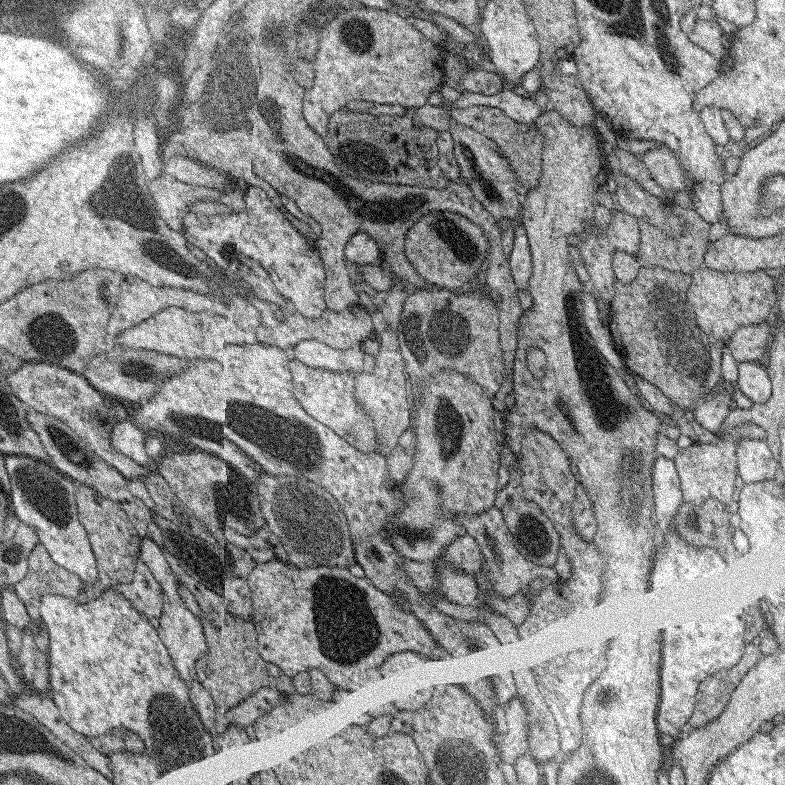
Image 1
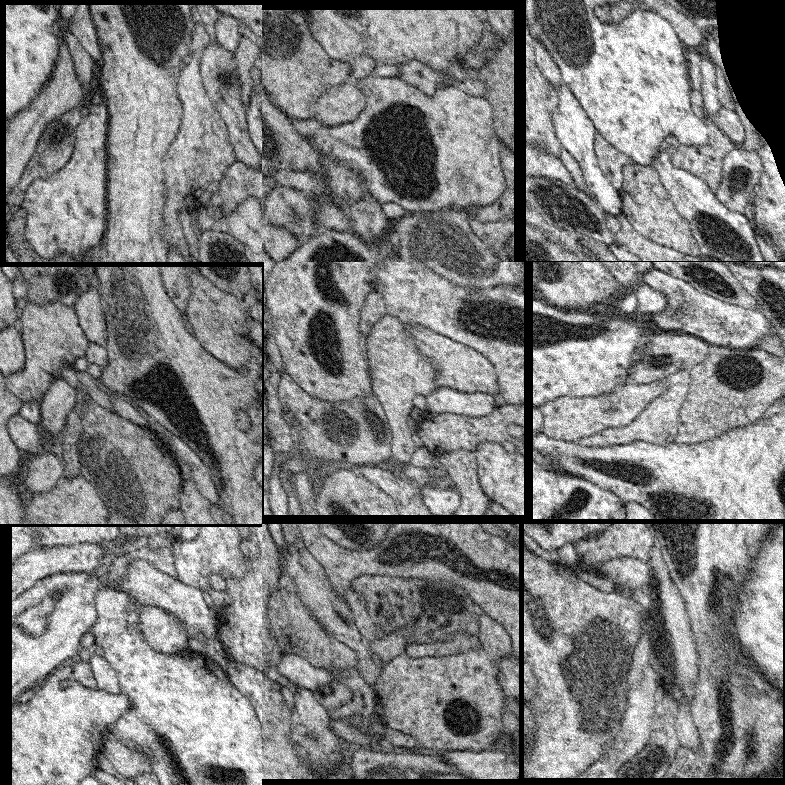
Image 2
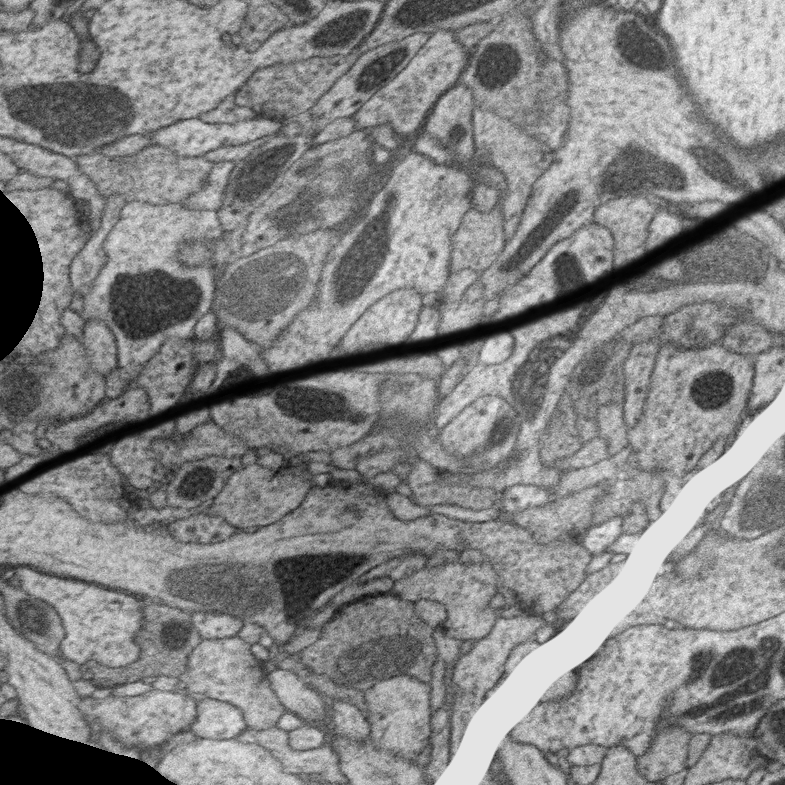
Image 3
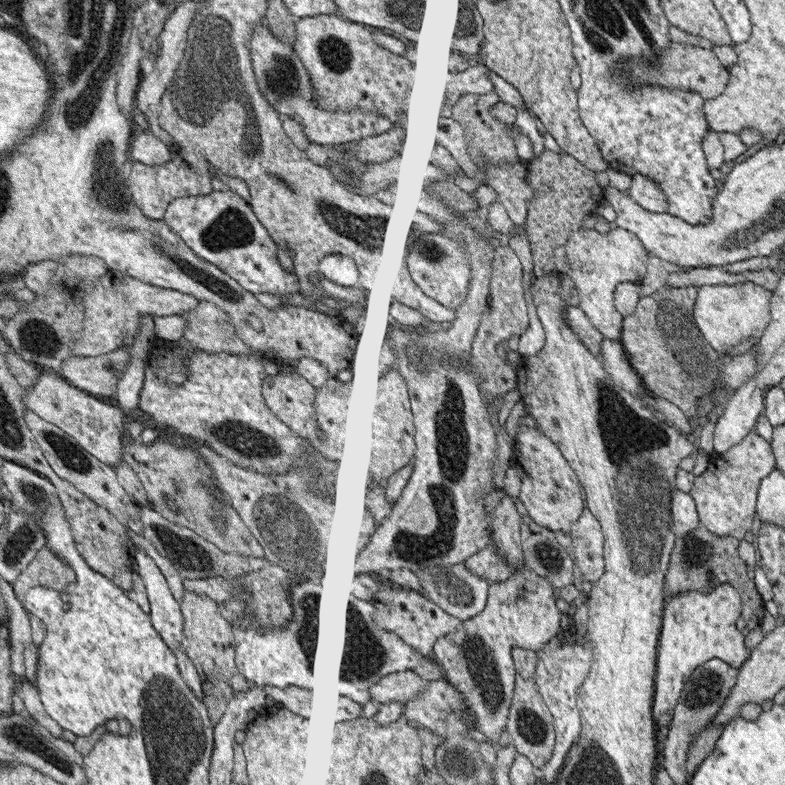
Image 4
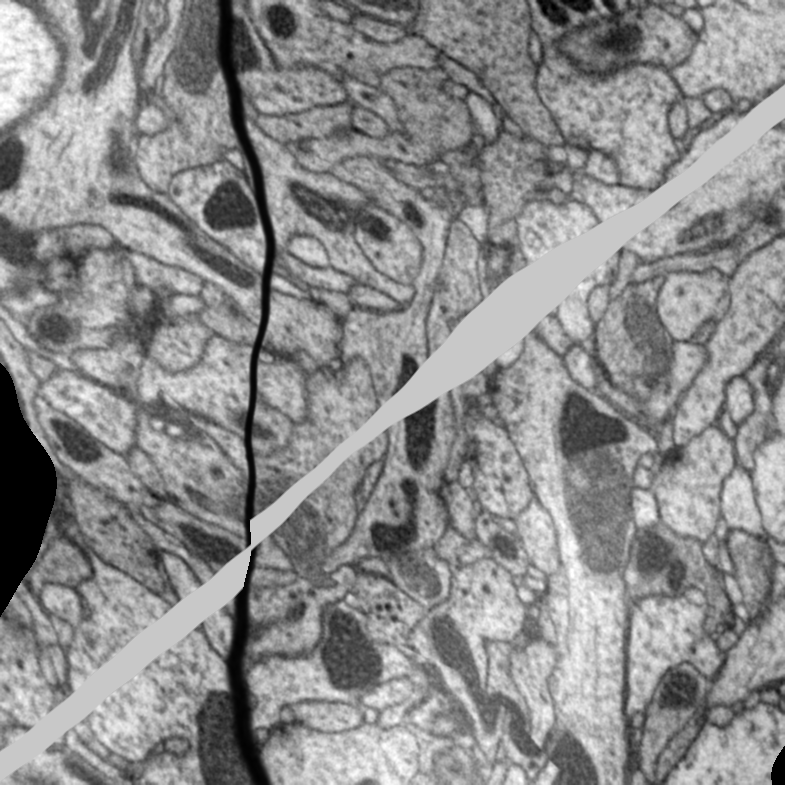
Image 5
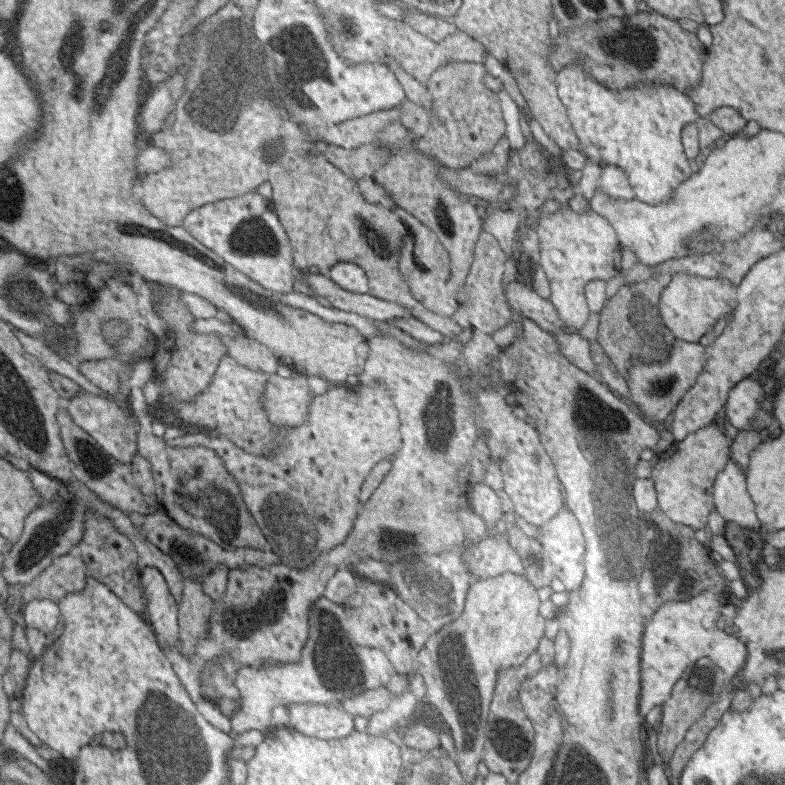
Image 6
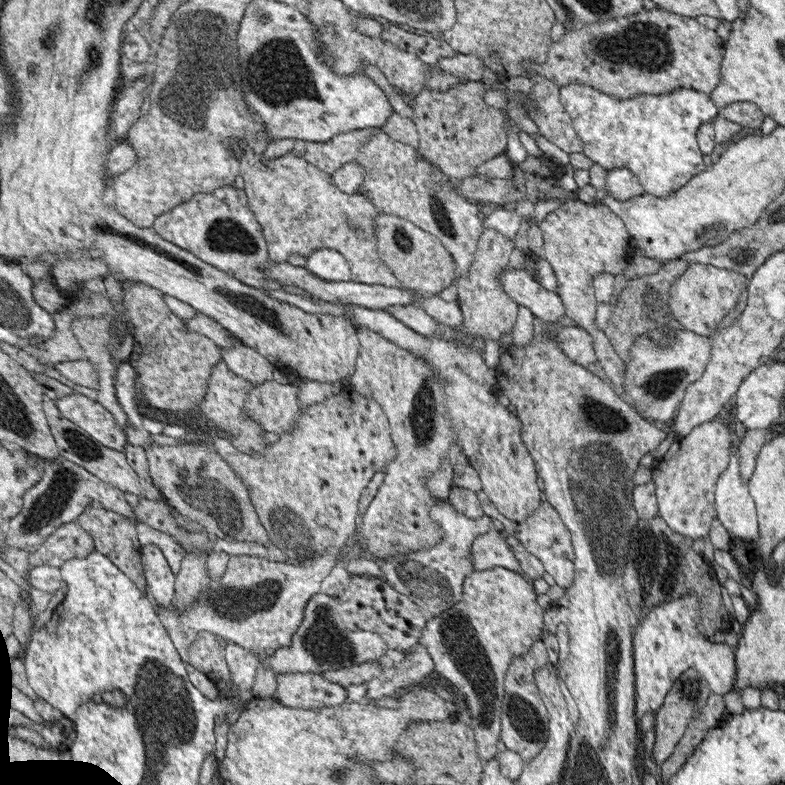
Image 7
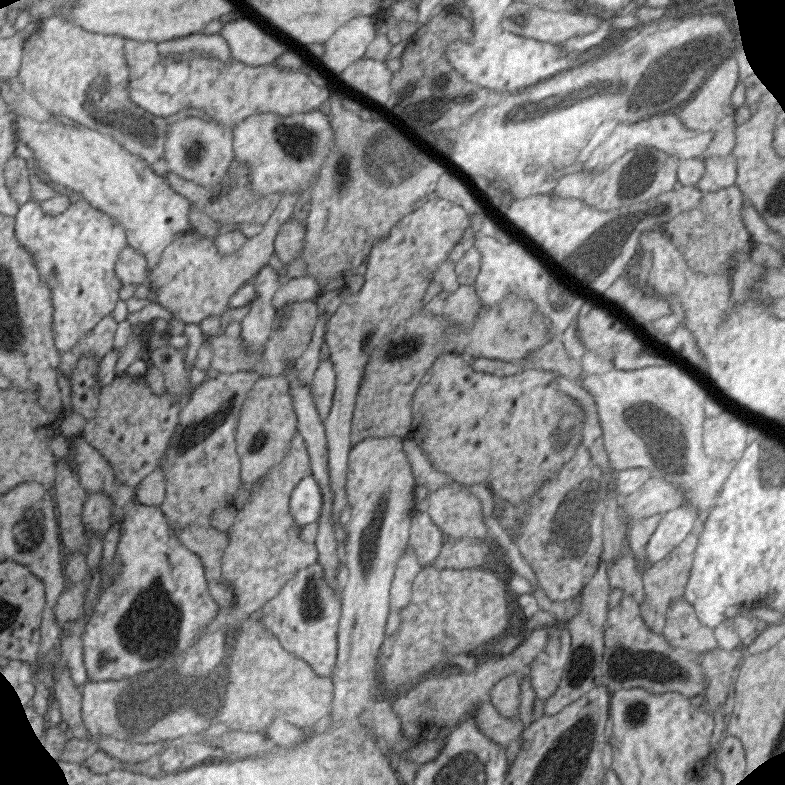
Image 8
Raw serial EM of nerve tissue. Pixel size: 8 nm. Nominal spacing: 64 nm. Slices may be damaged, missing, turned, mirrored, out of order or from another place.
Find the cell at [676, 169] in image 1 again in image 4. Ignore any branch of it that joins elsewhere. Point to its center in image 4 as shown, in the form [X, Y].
[644, 190]

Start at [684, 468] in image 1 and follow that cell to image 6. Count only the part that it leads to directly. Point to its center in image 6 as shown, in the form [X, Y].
[683, 478]

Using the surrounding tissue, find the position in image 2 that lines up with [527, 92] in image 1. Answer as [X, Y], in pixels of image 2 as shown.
[287, 689]

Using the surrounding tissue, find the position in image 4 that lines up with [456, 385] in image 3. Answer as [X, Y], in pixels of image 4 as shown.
[408, 306]

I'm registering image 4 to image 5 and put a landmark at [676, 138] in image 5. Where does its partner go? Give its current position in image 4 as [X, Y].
[708, 169]

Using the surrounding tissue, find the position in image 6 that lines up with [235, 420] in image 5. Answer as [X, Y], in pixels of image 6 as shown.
[236, 435]

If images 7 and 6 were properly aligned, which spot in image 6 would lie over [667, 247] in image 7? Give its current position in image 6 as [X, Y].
[650, 252]

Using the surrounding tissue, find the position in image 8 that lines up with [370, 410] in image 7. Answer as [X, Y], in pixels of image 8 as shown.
[418, 398]

